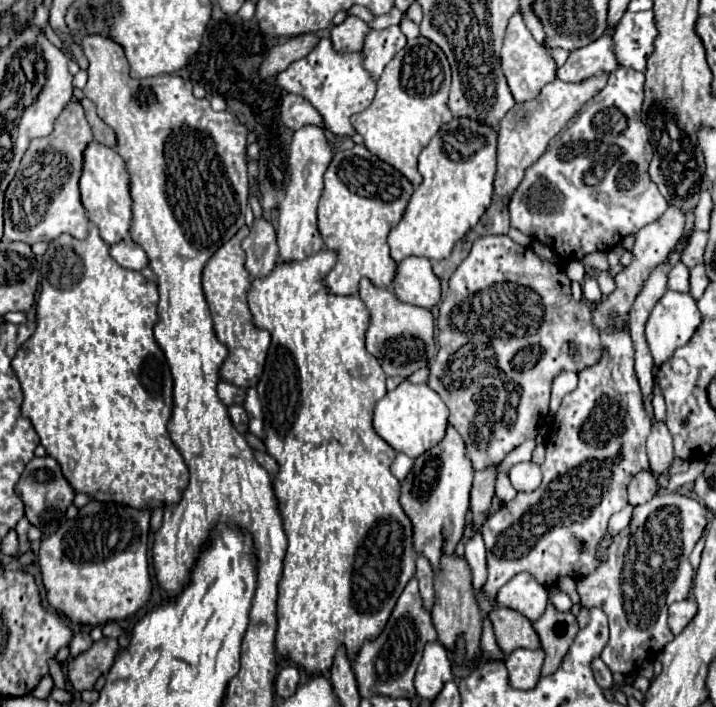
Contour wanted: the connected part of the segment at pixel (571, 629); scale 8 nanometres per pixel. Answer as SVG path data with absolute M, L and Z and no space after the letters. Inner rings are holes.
M548 604L544 616L534 622L534 630L540 638L542 650L546 652L546 660L542 664L542 676L550 676L556 672L570 644L574 642L574 636L578 632L576 616L558 612L554 610L554 606Z

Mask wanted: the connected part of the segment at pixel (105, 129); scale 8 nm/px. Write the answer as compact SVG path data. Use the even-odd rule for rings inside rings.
M82 98L82 100L80 100L80 104L82 104L84 112L86 112L86 120L88 120L90 128L92 128L94 140L96 140L96 142L100 142L100 144L106 144L106 146L114 148L114 146L116 146L116 136L114 136L112 128L110 128L110 126L106 126L106 124L98 118L94 104L92 104L88 98Z

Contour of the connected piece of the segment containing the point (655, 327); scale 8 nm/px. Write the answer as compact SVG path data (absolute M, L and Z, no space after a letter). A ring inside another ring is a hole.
M666 292L658 300L646 322L646 342L654 358L654 366L662 366L666 360L670 360L674 350L684 346L692 338L698 324L700 324L700 312L696 308L696 300L686 292Z

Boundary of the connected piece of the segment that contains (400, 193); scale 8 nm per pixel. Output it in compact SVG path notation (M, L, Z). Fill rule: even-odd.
M364 144L338 150L324 174L324 192L318 202L318 230L324 246L336 252L338 260L324 276L330 294L346 296L358 292L360 278L368 278L378 288L390 288L396 262L388 254L386 236L398 224L414 186L390 164L370 154Z

